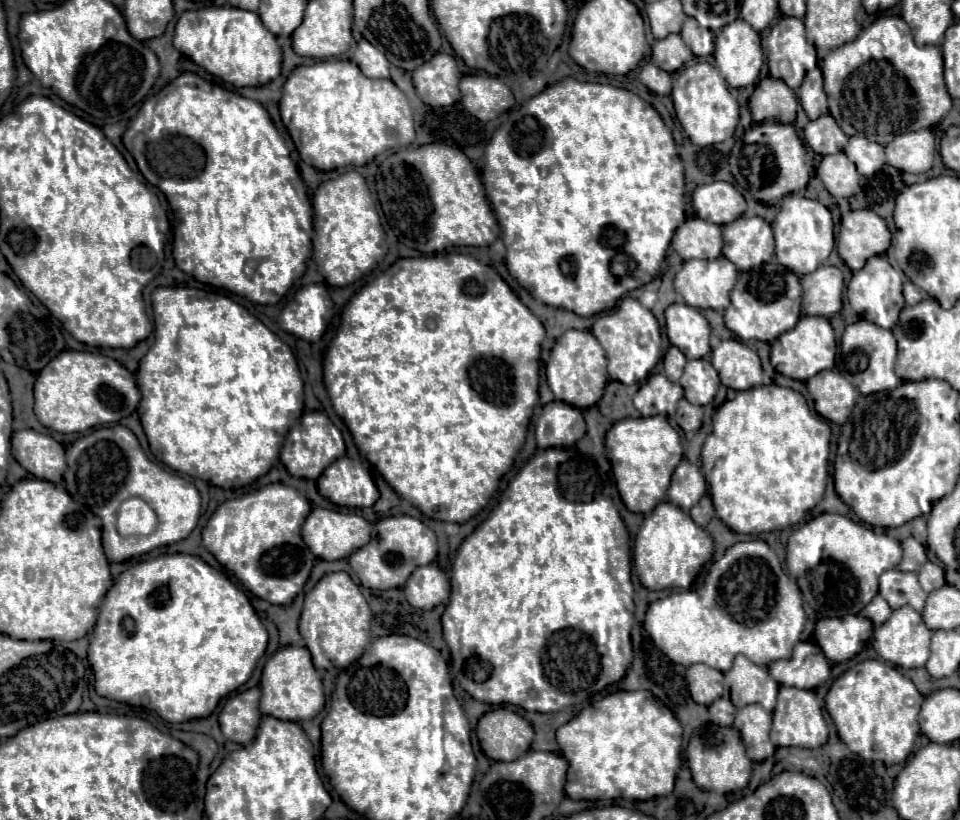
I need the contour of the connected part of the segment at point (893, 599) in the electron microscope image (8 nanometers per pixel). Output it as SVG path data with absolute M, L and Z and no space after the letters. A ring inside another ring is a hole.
M886 570L880 576L880 596L890 604L892 610L912 606L916 612L922 612L928 594L924 594L920 588L914 572Z

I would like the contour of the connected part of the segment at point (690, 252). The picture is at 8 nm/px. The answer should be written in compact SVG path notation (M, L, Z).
M702 218L686 220L672 238L672 248L682 260L718 258L722 252L722 228Z

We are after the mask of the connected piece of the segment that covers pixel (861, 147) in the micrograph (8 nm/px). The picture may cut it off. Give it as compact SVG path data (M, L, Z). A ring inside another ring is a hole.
M850 138L848 146L844 148L844 154L852 158L862 176L872 176L884 166L884 148L876 142L870 142L868 138Z

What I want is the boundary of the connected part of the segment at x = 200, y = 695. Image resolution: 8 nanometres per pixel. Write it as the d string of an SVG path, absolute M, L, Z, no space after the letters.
M164 554L140 562L116 578L104 596L98 622L88 638L88 662L94 670L94 688L100 696L156 710L168 722L186 722L208 716L220 698L250 678L256 660L266 650L268 632L246 594L224 572L214 570L198 556Z

